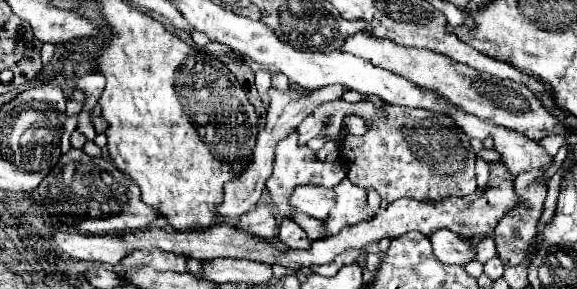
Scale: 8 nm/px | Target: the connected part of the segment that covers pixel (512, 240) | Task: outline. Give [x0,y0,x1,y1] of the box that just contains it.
[494,169,548,265]

